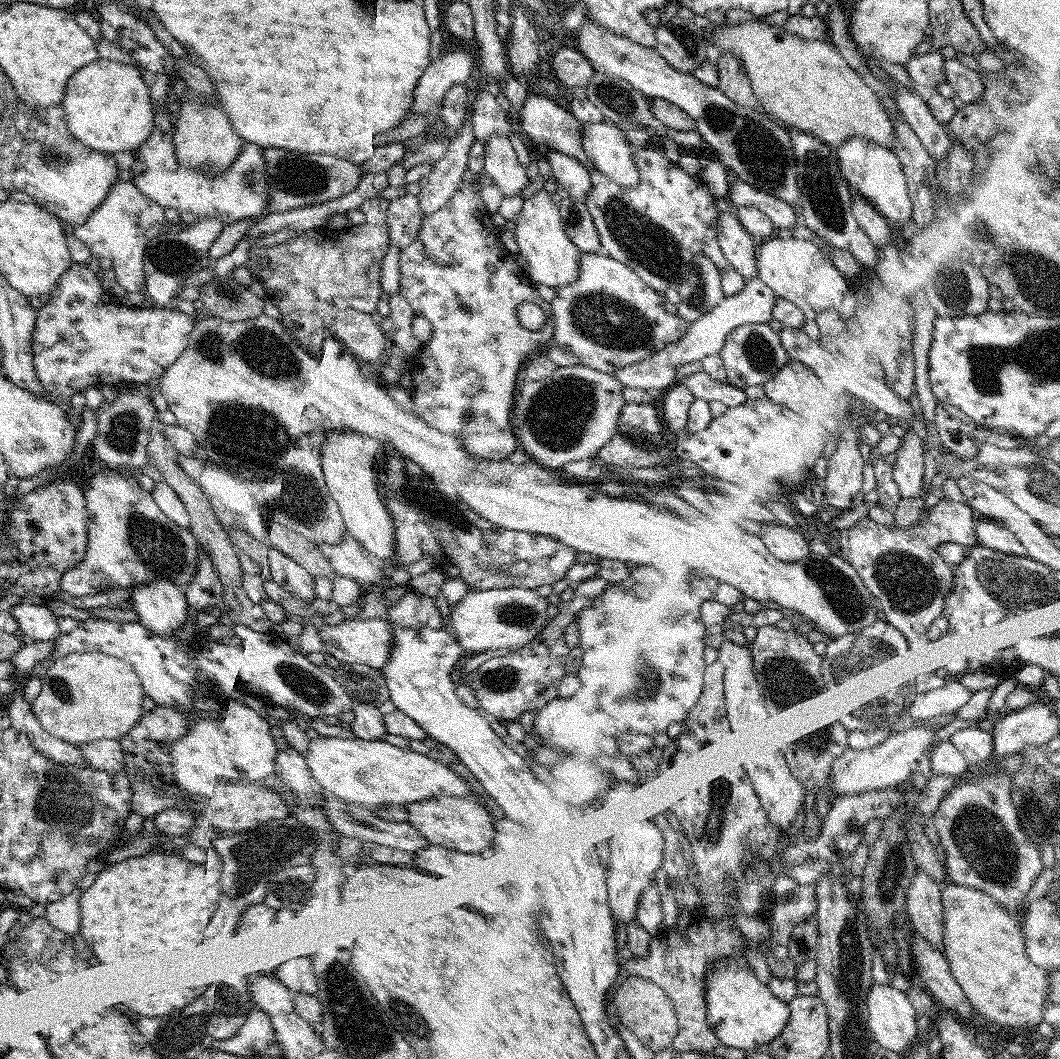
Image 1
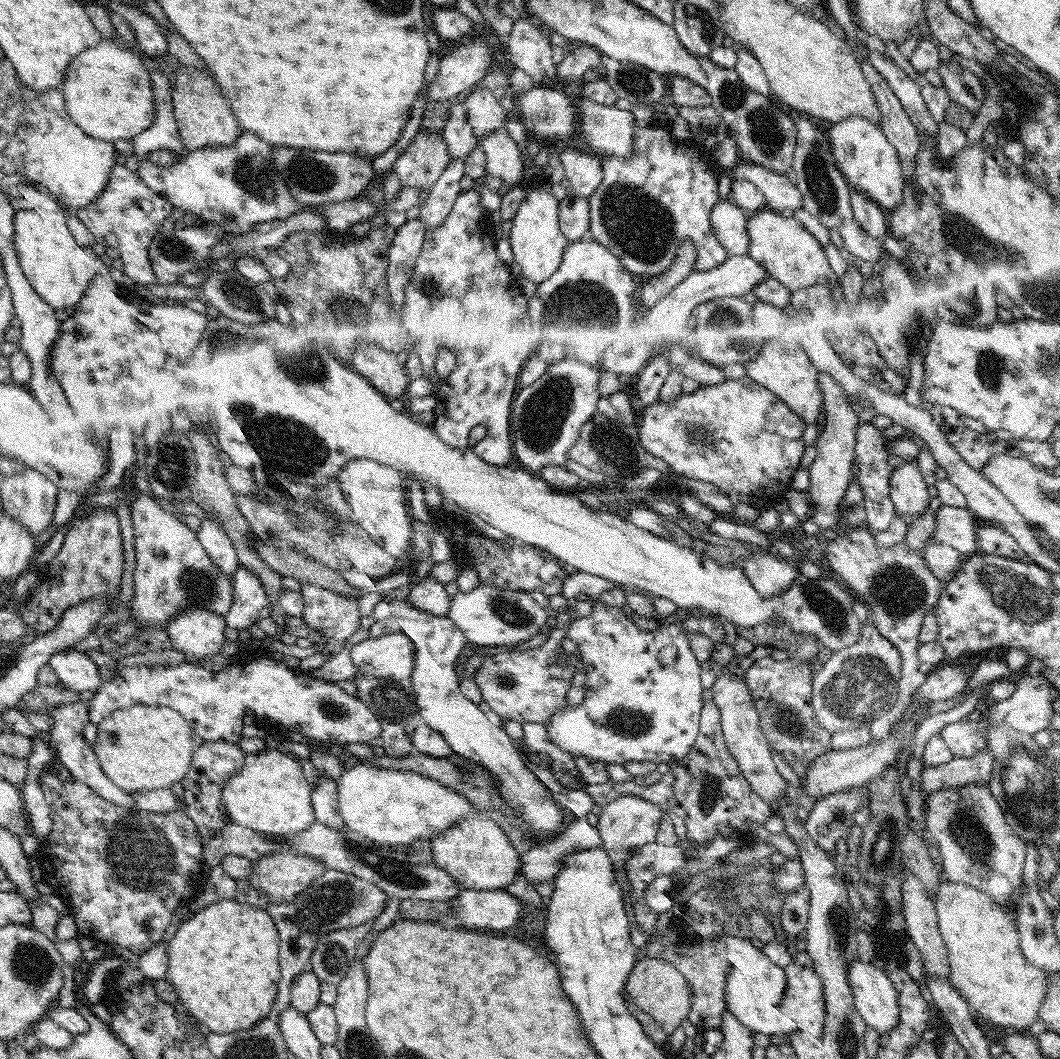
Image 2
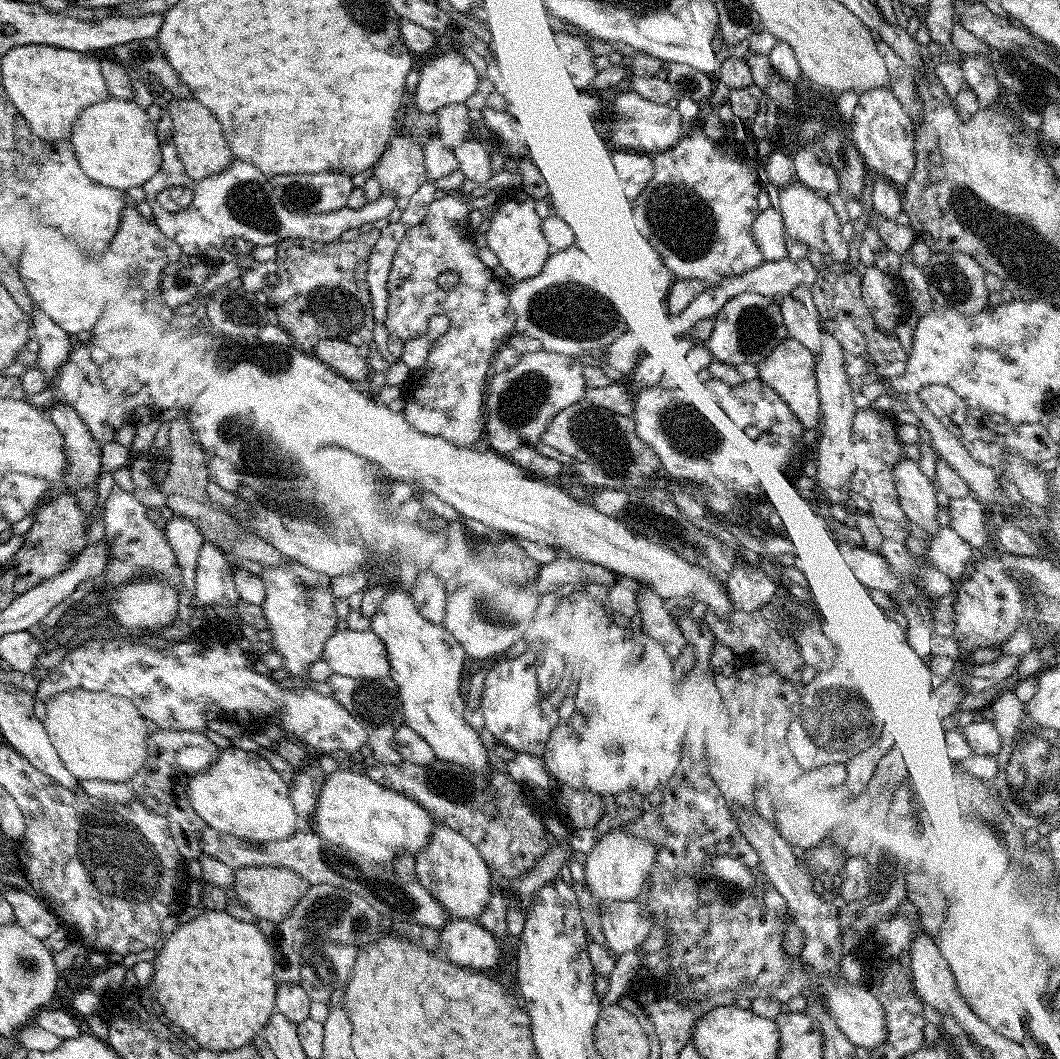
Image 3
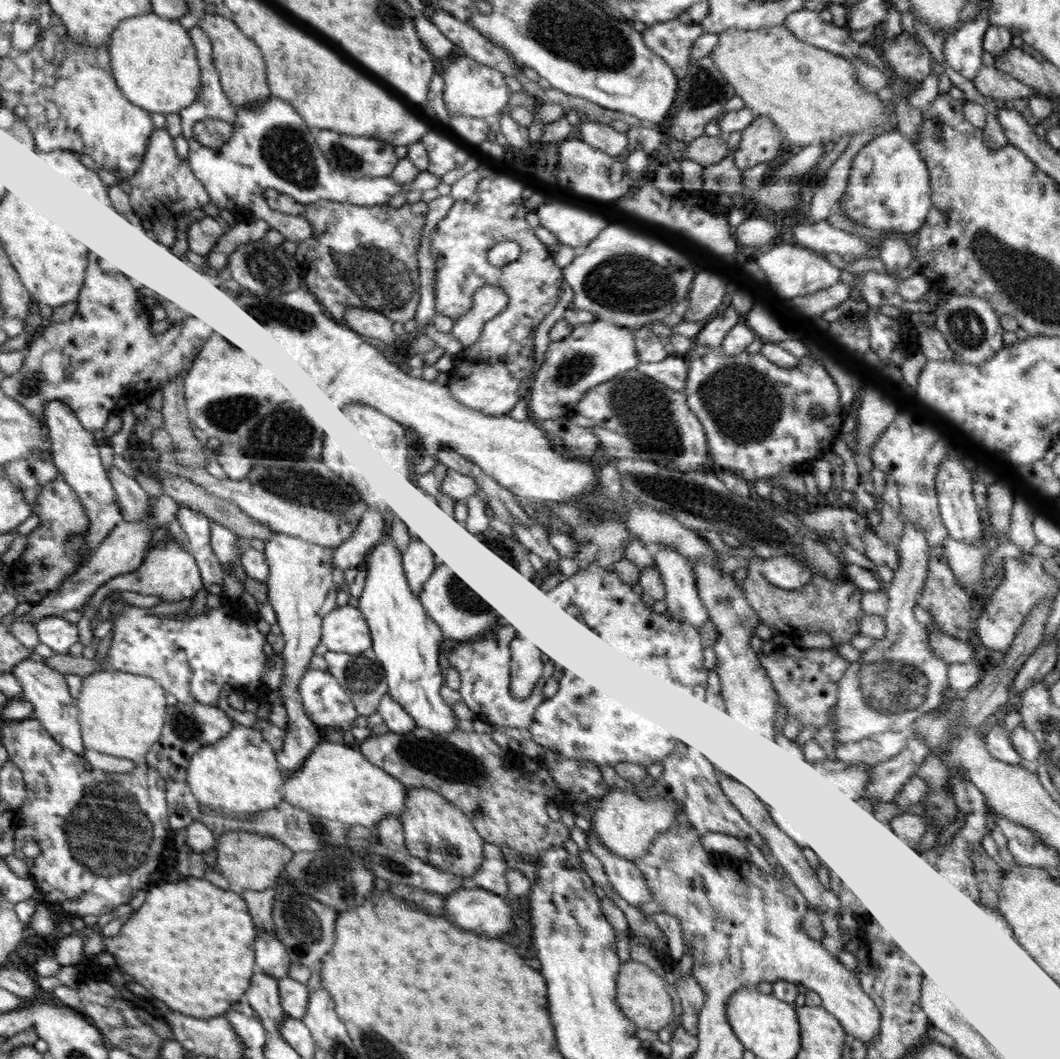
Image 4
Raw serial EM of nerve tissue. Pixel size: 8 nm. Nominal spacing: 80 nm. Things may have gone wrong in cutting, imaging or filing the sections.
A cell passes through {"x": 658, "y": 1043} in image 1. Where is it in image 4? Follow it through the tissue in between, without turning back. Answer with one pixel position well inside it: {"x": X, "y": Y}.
{"x": 642, "y": 995}

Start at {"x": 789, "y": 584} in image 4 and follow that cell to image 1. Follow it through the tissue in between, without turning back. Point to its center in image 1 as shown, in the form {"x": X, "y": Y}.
{"x": 787, "y": 545}

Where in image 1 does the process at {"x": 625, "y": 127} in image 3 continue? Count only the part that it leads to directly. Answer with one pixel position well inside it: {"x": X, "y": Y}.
{"x": 608, "y": 147}

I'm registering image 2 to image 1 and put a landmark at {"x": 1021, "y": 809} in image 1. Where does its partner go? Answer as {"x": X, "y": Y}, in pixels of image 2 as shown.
{"x": 1006, "y": 803}

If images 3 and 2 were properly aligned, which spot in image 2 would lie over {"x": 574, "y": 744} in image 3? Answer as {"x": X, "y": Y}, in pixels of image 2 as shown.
{"x": 585, "y": 721}

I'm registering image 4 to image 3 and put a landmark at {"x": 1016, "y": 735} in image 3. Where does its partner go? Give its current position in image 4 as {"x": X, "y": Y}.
{"x": 1053, "y": 738}

